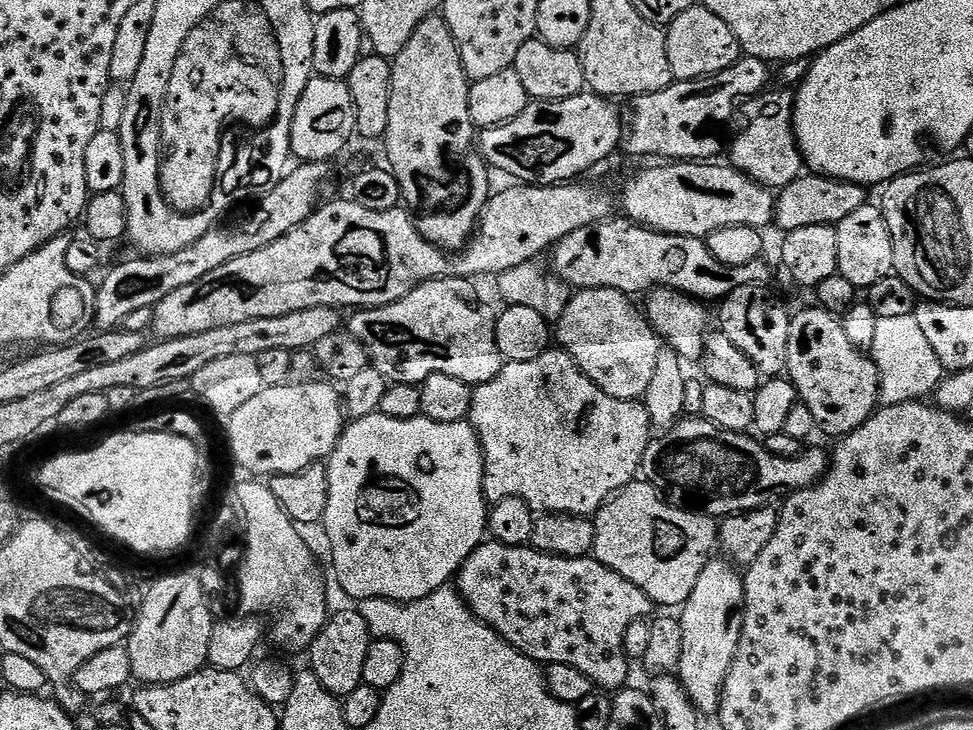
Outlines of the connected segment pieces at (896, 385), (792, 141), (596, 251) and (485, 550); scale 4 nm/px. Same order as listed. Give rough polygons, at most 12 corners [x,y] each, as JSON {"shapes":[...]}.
{"shapes":[[[915,315],[882,318],[880,404],[931,397],[946,375]],[[768,90],[742,108],[731,167],[764,188],[806,168],[792,129],[793,93]],[[609,218],[566,234],[569,289],[701,302],[767,285],[763,259],[727,268],[698,236]],[[485,542],[468,609],[541,666],[629,683],[654,605],[588,556]]]}

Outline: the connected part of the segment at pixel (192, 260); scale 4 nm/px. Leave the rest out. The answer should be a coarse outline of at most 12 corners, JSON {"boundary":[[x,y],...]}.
{"boundary":[[297,163],[256,213],[165,256],[140,254],[96,290],[95,327],[278,242],[321,203],[329,165]]}

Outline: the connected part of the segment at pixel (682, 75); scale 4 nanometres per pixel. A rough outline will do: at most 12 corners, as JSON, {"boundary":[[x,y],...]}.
{"boundary":[[697,6],[667,25],[676,80],[716,76],[741,59],[738,38]]}

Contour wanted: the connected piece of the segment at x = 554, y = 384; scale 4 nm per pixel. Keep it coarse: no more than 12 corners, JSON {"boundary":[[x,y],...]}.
{"boundary":[[563,350],[475,385],[489,505],[595,517],[641,475],[641,401]]}

